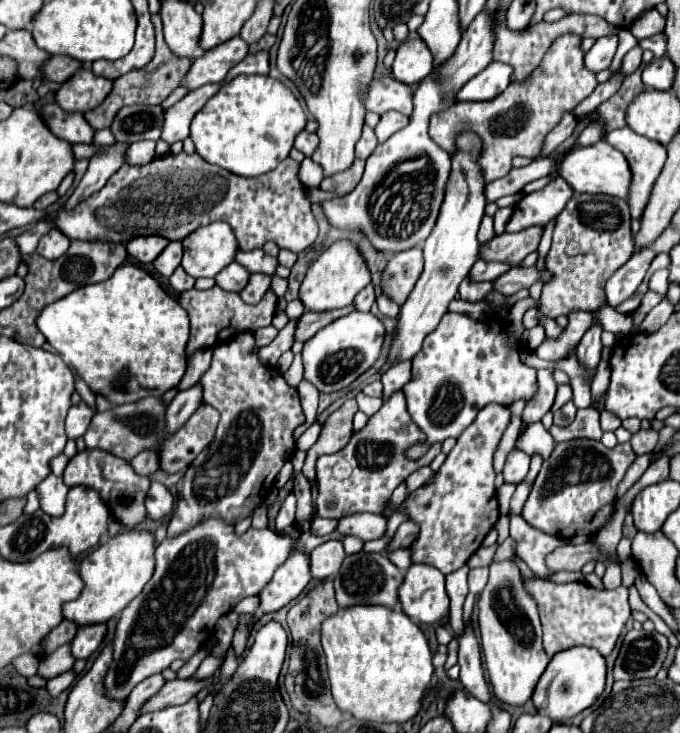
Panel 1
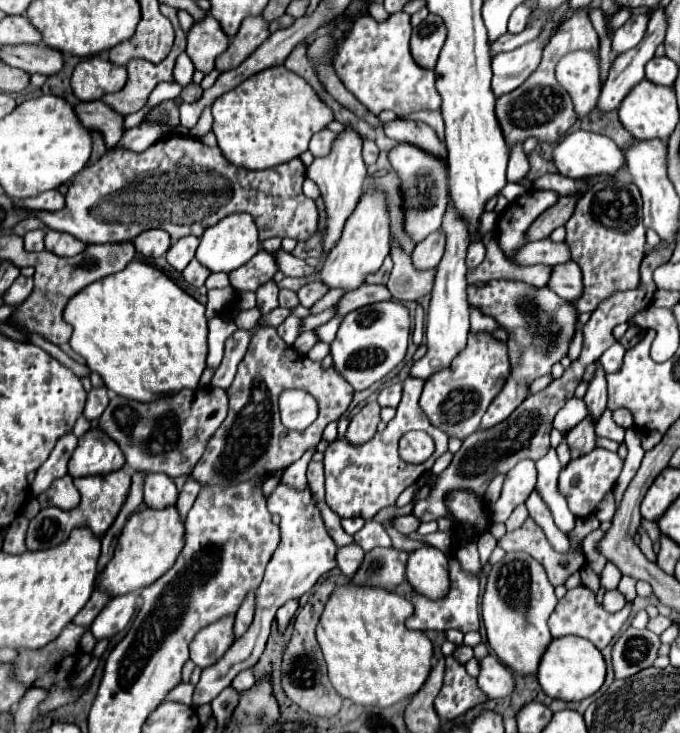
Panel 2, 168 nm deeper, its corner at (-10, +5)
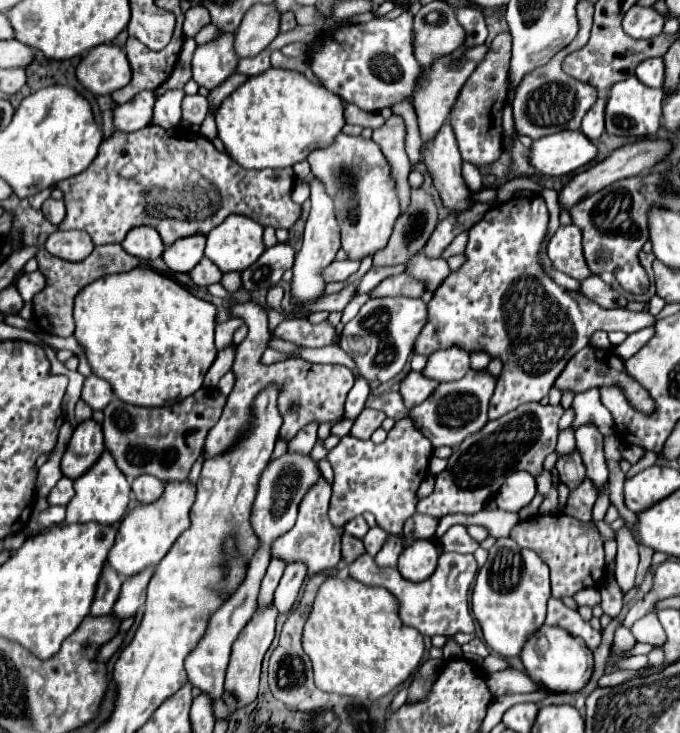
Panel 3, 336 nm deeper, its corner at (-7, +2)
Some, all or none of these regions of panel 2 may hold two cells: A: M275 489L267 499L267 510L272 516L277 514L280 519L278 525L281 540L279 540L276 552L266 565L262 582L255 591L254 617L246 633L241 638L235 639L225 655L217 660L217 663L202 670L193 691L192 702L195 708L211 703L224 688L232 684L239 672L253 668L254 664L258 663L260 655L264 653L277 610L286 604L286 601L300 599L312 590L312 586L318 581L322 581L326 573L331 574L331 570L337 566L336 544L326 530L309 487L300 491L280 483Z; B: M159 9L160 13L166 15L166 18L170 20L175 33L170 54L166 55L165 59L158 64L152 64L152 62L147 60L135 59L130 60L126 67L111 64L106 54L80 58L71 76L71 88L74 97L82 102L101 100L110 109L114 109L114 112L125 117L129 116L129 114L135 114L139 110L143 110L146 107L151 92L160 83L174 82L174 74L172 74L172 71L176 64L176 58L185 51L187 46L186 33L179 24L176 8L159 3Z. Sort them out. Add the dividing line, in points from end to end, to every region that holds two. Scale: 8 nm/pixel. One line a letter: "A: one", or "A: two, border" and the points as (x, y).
A: one
B: two, border (125, 67), (126, 80), (124, 85), (118, 91), (106, 93), (101, 99)

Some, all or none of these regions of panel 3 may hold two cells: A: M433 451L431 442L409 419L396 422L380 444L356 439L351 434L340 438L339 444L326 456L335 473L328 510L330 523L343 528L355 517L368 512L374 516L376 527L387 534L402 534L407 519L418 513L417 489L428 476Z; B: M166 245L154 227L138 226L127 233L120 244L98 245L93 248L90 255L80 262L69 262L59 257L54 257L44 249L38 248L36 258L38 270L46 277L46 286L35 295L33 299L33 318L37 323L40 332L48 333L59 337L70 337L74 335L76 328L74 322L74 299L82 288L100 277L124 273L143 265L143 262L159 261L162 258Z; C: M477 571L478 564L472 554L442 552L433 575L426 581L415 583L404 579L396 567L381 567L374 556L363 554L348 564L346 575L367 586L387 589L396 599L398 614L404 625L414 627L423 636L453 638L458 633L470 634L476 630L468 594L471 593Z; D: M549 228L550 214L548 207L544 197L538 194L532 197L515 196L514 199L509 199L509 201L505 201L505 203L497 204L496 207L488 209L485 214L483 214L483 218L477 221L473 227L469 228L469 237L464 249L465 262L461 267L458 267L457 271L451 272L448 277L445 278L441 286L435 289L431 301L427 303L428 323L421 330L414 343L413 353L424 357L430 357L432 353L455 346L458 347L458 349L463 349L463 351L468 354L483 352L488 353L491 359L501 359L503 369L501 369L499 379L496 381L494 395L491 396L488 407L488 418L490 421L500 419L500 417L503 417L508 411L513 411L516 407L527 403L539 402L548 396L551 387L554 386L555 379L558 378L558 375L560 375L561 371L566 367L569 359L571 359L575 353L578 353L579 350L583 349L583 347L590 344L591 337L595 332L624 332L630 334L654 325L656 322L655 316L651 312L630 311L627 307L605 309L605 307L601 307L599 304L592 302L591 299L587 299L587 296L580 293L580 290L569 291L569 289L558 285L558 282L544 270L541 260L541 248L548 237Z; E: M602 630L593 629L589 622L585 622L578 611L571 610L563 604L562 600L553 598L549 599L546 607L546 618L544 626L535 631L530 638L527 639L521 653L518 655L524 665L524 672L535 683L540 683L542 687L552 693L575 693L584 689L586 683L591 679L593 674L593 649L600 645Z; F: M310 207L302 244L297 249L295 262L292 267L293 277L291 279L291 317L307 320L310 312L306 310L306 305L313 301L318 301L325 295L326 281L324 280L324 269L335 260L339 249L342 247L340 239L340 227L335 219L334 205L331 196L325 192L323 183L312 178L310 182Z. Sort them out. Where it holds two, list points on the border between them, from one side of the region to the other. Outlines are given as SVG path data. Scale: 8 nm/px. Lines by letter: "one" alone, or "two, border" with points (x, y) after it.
A: one
B: two, border (120, 244), (125, 251), (143, 261)
C: one
D: one
E: two, border (544, 624), (561, 626), (570, 634), (578, 636), (591, 650)
F: one

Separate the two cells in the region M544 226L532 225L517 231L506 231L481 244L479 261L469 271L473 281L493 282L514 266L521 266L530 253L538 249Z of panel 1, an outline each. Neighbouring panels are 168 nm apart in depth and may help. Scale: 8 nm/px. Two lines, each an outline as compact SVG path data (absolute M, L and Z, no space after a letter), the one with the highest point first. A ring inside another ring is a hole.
M532 225L517 231L506 231L481 244L479 258L486 261L508 262L521 266L530 253L538 249L544 226Z
M479 258L475 265L472 266L472 270L469 271L469 277L473 281L490 281L493 282L500 275L504 275L510 269L513 269L515 265L511 265L508 262L500 261L486 261Z

